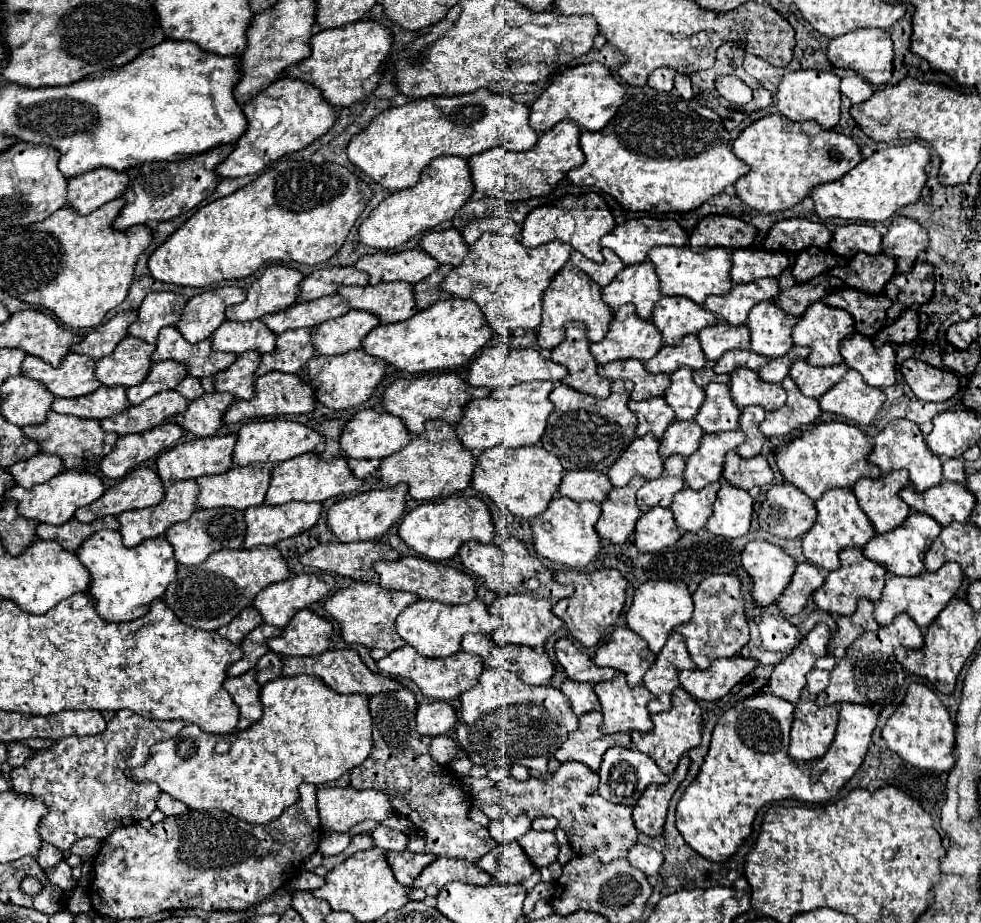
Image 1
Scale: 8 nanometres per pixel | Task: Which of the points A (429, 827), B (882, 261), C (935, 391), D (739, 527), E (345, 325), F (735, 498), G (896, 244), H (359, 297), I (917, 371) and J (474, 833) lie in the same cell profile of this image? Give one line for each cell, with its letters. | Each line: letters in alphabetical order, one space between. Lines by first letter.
A J
B
C I
D F
E
G
H

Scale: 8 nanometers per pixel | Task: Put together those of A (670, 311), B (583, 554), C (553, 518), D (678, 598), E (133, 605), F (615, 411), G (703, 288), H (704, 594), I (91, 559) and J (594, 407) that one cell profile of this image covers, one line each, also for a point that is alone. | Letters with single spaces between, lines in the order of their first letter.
A
B C
D
E I
F J
G
H

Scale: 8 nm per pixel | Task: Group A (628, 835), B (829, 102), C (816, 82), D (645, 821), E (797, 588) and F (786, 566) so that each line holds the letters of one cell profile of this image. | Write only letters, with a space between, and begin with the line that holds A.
A
B C
D
E
F

